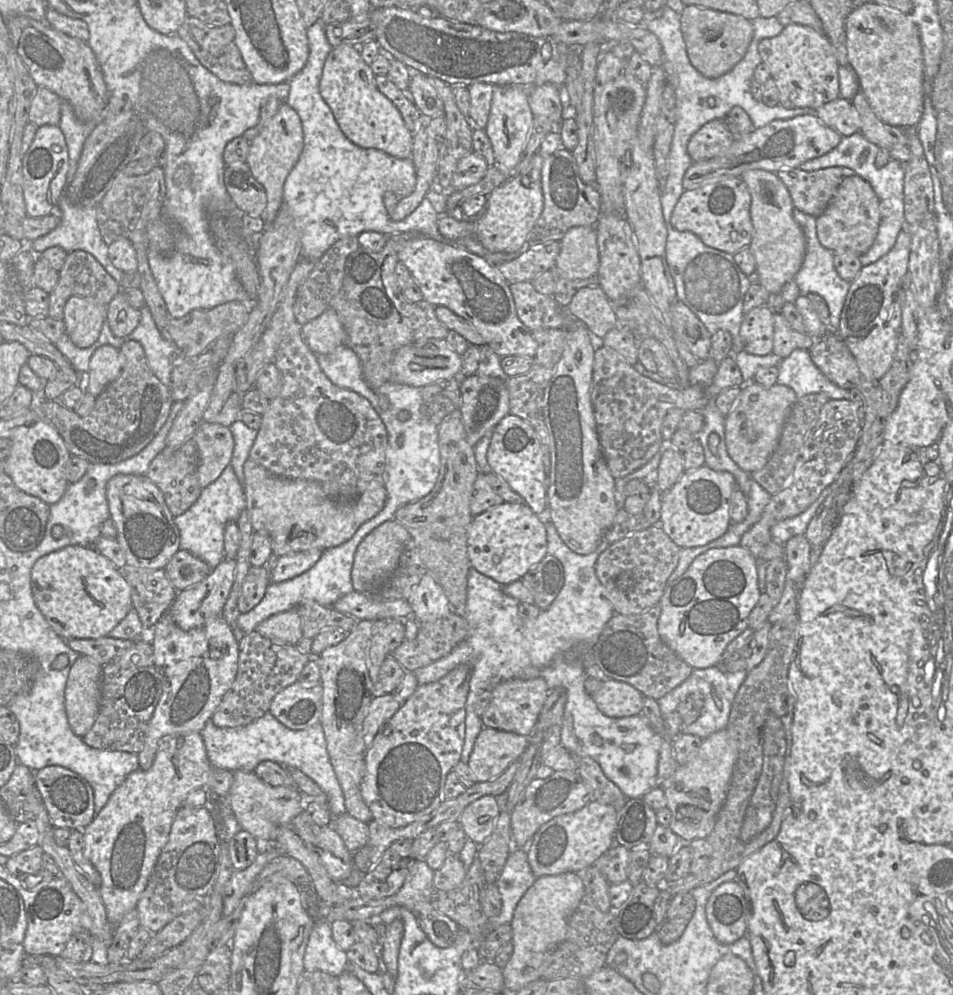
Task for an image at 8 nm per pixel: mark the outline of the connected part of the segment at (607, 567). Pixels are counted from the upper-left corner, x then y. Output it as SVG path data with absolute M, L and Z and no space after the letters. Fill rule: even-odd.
M659 525L635 532L611 544L596 562L596 575L615 614L639 614L658 605L667 580L678 565L680 548Z

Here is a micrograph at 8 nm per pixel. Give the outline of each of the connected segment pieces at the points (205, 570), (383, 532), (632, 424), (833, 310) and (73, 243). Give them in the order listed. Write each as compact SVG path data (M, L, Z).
M179 549L174 554L164 570L177 592L202 582L212 572L204 560L184 549Z
M389 520L371 531L358 545L354 555L351 581L354 592L379 598L393 571L398 568L405 544L410 540L408 531L397 521Z
M597 346L590 396L600 446L613 478L616 480L631 474L660 450L663 445L662 423L670 410L701 410L721 392L744 384L740 368L730 356L718 363L710 385L674 389L641 375L613 349Z
M796 209L793 211L793 216L801 227L806 239L805 256L793 281L797 284L800 295L807 296L810 293L815 293L826 301L830 311L830 328L835 334L840 312L850 288L850 282L842 279L836 272L834 267L834 253L820 244L816 235L817 218Z
M63 195L59 202L58 214L60 222L58 226L50 233L43 235L31 242L31 249L36 252L43 252L47 248L58 246L63 248L67 253L75 250L82 250L93 255L97 261L104 267L104 269L118 282L123 279L125 272L113 266L109 255L108 245L103 240L96 218L95 207L80 207L70 203L70 201Z

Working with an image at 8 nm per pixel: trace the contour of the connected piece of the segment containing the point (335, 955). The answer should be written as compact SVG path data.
M316 924L310 934L303 957L304 971L321 971L339 977L350 964L346 951L342 950L332 937L331 925Z

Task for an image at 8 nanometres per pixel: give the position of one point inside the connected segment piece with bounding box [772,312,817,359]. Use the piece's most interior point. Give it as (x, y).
(786, 340)

